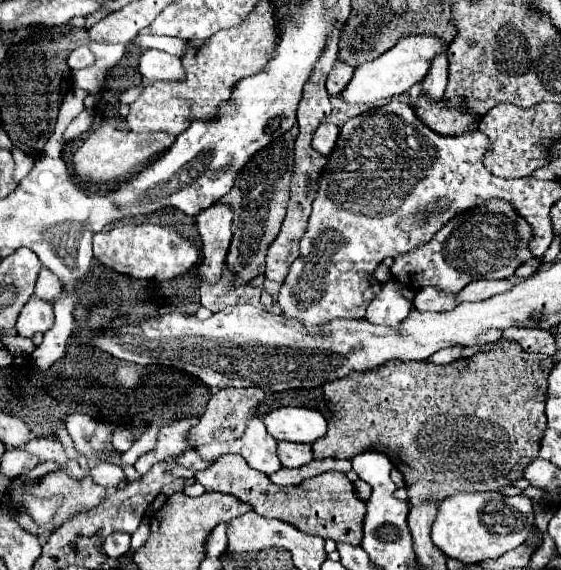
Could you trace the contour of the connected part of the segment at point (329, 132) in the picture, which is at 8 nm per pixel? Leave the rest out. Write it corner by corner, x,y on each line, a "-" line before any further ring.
322,122
316,132
314,132
314,138
312,138
312,148
324,156
330,154
330,150
334,148
334,142
338,138
338,132
340,128
330,124
330,122

